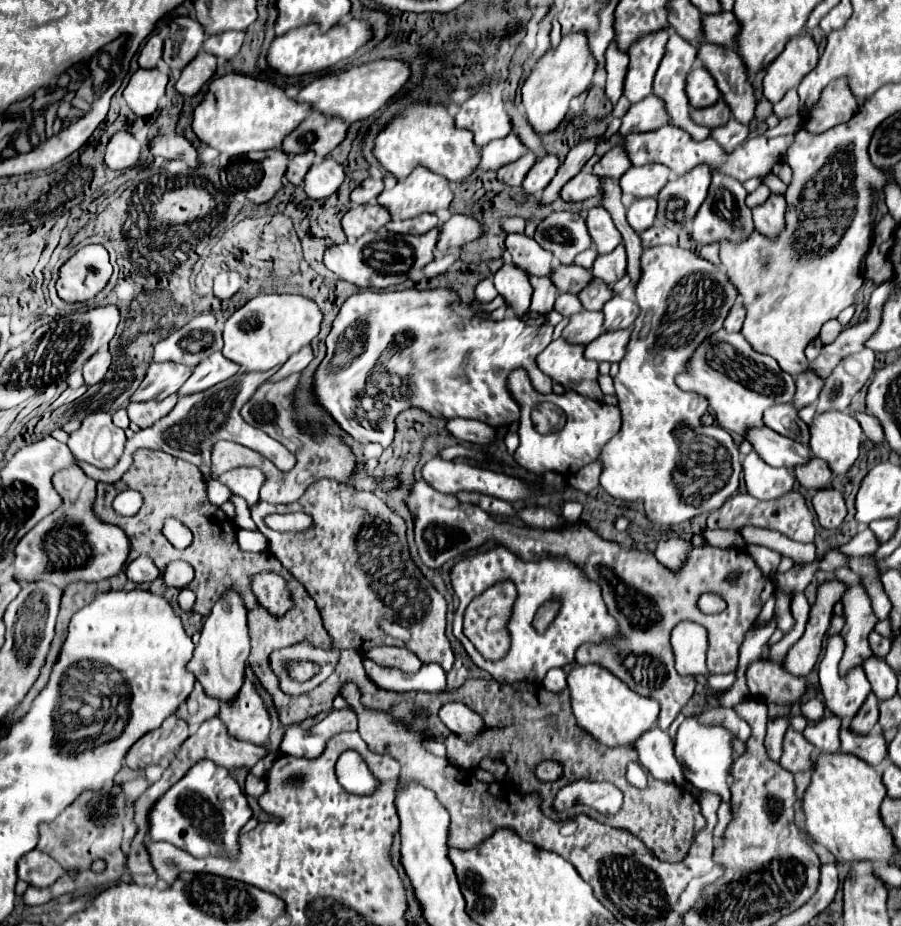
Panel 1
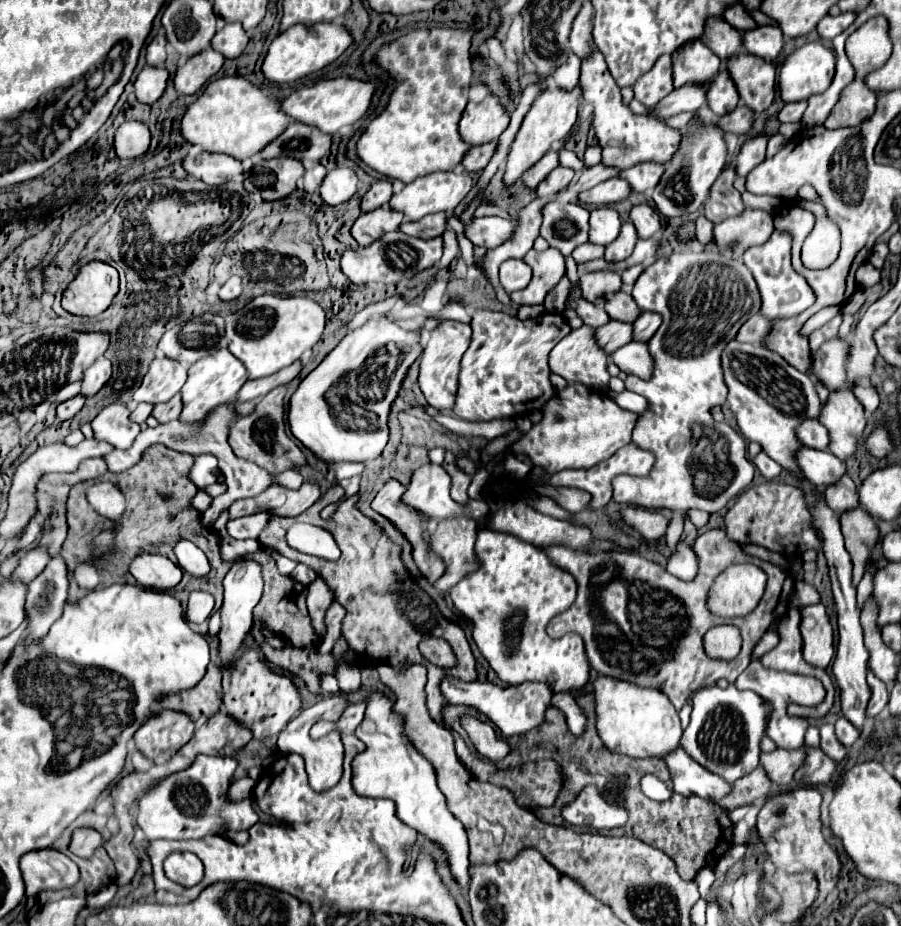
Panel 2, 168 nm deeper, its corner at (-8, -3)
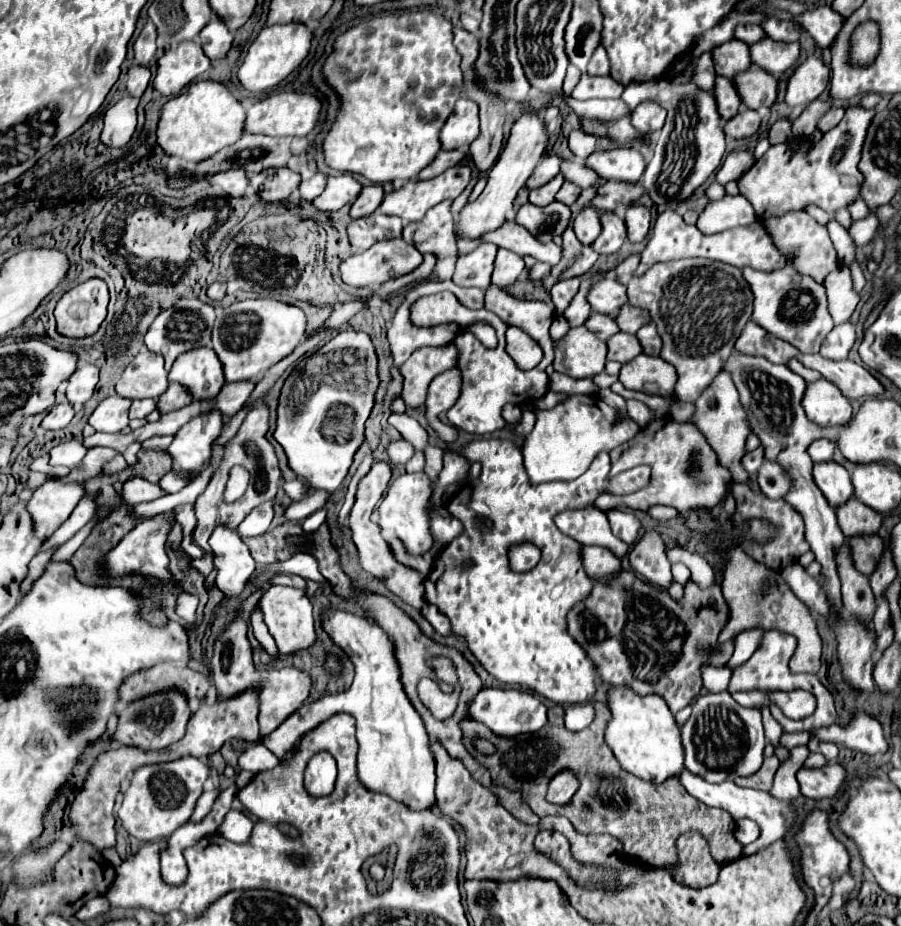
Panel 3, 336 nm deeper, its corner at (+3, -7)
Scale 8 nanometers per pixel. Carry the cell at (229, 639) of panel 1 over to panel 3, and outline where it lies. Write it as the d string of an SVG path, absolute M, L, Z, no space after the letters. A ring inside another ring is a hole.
M223 526L215 528L209 544L215 554L215 560L213 560L217 568L215 586L227 598L239 598L257 566L249 554L249 548L237 536L235 530L229 530Z

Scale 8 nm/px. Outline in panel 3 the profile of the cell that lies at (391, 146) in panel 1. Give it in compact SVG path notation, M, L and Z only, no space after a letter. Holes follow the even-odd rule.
M423 10L423 12L409 12L409 14L403 14L403 16L377 16L377 18L371 18L367 22L361 22L359 26L347 30L343 36L339 36L337 42L335 42L333 54L325 60L325 66L323 66L323 74L327 76L327 82L341 94L341 102L343 102L337 122L325 134L323 152L325 152L327 166L331 166L333 170L339 170L339 172L361 174L361 176L365 176L373 184L393 182L395 178L399 178L399 180L415 178L427 164L431 164L431 160L435 160L435 156L441 150L439 128L443 128L447 116L453 112L455 102L461 98L463 74L461 74L459 64L461 64L461 56L459 56L459 52L453 46L453 24L449 20L445 20L443 16L435 16L435 14L427 12L427 10Z

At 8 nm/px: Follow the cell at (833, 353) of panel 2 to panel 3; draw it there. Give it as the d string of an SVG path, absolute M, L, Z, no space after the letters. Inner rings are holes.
M843 322L827 334L827 340L823 340L823 348L819 350L819 354L827 360L845 360L853 344L855 344L855 326L851 322Z

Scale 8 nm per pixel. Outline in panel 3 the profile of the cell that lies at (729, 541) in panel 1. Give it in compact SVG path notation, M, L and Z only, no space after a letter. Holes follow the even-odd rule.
M653 506L653 508L649 508L647 514L651 518L655 518L655 520L673 520L673 518L679 518L679 510L669 508L669 506Z

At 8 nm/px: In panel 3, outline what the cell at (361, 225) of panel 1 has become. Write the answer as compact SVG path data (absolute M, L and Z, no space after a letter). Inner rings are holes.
M373 212L367 218L351 220L347 226L347 236L351 246L357 250L367 250L371 244L379 240L399 238L403 230L403 222L397 216L385 216L381 212Z

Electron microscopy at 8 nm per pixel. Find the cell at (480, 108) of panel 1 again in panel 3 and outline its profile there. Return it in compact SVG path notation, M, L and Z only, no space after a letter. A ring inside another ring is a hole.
M459 98L453 114L441 130L441 146L445 150L467 150L479 136L479 108L469 98Z

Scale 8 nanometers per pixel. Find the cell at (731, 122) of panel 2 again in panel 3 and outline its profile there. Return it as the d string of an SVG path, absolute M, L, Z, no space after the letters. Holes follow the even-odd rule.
M741 108L737 112L737 116L733 116L731 120L725 122L723 132L729 138L749 138L749 136L753 136L757 132L759 124L761 124L761 118L759 118L759 114L755 110Z

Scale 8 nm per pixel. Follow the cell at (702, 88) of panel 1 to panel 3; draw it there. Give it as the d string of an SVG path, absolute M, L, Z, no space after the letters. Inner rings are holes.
M717 76L713 92L715 92L715 102L717 102L717 108L719 108L719 114L723 120L729 120L731 116L735 116L739 112L741 98L729 78Z

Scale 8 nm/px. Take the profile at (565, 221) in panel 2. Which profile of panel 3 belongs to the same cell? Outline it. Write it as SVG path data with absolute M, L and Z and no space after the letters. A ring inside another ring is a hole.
M527 202L517 210L515 216L515 222L525 226L543 244L561 238L569 226L569 220L571 220L571 210L561 202L551 202L549 206L543 208Z

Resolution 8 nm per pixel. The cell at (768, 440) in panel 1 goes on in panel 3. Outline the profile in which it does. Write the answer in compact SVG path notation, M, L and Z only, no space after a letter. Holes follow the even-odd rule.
M837 462L815 464L813 466L813 480L831 506L843 504L853 494L849 472Z

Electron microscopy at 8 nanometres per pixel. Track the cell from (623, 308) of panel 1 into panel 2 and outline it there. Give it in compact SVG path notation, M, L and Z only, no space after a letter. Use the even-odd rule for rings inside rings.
M642 312L642 316L638 316L638 320L634 322L634 340L640 342L648 342L654 332L660 328L662 324L662 316L656 312Z

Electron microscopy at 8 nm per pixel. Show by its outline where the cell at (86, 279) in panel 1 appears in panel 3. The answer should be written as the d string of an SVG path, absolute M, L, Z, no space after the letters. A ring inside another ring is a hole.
M89 278L61 296L55 308L57 330L69 338L95 334L107 316L109 292L101 278Z

